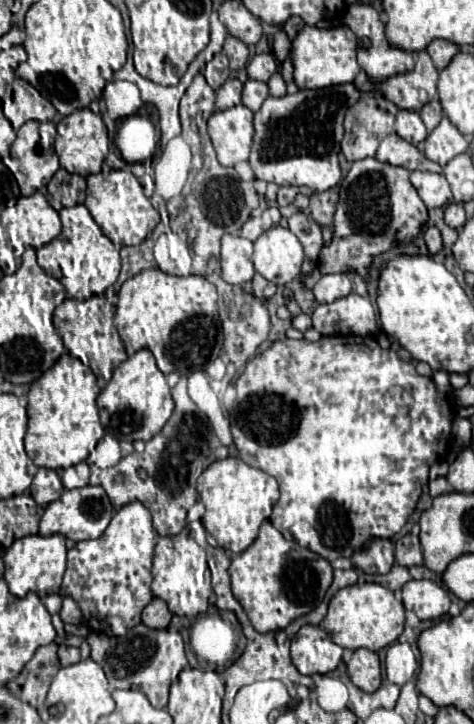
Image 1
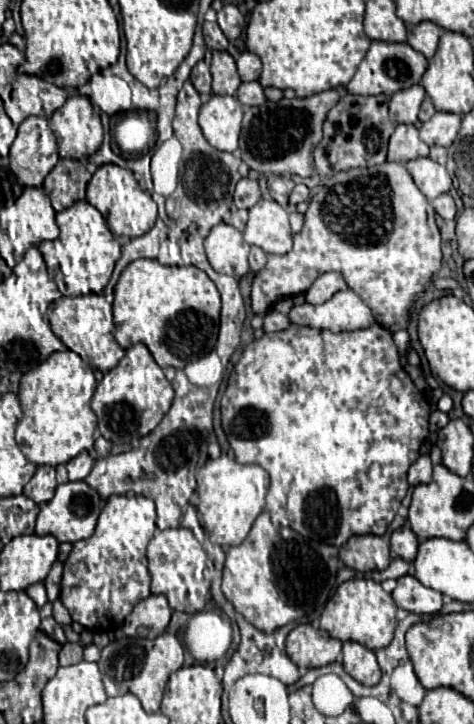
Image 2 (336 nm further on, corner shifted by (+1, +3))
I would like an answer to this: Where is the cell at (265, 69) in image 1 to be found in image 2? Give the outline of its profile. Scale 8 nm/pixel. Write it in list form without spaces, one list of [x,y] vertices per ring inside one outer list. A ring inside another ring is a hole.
[[[244,51],[238,59],[236,59],[236,67],[238,67],[238,73],[242,77],[242,81],[256,81],[262,73],[262,61],[258,55],[250,53],[250,51]]]

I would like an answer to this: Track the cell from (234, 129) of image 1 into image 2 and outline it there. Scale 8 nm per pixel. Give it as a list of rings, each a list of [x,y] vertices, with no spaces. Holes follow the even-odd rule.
[[[212,95],[208,103],[200,107],[200,127],[208,143],[220,151],[236,151],[238,149],[238,135],[240,135],[240,125],[242,125],[242,105],[236,97],[232,95]]]

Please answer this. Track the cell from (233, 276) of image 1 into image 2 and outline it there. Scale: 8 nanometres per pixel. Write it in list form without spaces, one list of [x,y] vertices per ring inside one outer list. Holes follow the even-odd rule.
[[[216,225],[206,237],[204,249],[214,271],[232,277],[244,277],[248,273],[250,245],[244,241],[242,233],[232,225]]]

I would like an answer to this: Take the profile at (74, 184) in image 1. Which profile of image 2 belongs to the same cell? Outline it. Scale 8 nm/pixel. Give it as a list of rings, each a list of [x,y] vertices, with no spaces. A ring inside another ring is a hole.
[[[62,158],[44,179],[44,191],[48,191],[51,204],[60,212],[84,199],[90,173],[76,159]]]

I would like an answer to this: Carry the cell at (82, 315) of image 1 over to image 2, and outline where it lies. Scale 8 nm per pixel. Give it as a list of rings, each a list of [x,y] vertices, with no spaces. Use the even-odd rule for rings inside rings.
[[[103,291],[96,295],[80,295],[80,297],[60,297],[48,311],[48,321],[54,335],[74,353],[78,353],[92,369],[108,373],[124,355],[124,349],[114,339],[113,307],[106,303]]]

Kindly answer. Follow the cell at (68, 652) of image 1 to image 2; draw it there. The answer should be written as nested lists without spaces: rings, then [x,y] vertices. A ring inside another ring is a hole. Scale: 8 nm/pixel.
[[[64,643],[60,651],[60,665],[74,665],[82,661],[82,645],[78,643]]]

